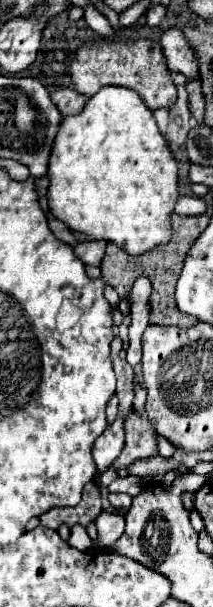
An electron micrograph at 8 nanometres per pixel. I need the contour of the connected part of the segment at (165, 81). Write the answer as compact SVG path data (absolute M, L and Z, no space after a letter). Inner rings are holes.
M98 40L92 46L82 46L76 52L72 64L72 86L84 94L94 96L102 86L126 86L136 90L150 110L170 108L176 102L176 86L164 60L162 46L152 40L118 42L118 40Z

